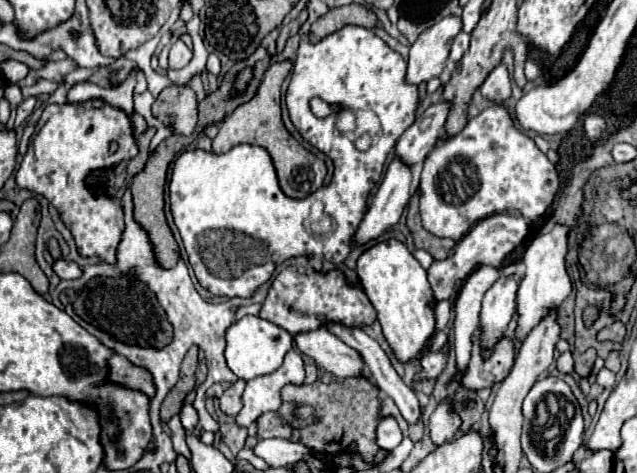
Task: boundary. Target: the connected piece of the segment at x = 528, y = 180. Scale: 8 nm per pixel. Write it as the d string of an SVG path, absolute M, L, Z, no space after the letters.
M493 104L475 118L469 118L463 132L459 132L453 138L447 138L445 142L439 142L433 148L433 152L425 158L419 182L423 228L439 238L451 238L459 242L471 230L473 224L477 224L487 216L501 214L507 210L517 210L527 220L535 222L547 212L557 190L559 190L559 176L555 166L547 160L547 156L535 146L531 138L527 138L521 130L513 126L505 108Z

